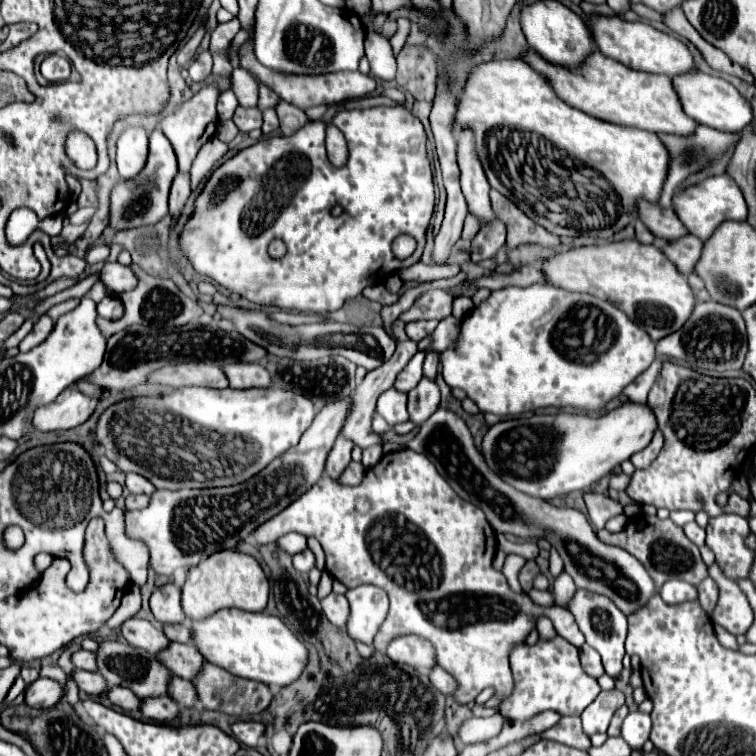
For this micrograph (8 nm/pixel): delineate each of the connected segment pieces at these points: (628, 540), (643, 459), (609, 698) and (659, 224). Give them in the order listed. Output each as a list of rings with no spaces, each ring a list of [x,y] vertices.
[[[640,512],[628,520],[624,530],[620,530],[616,534],[610,534],[608,530],[598,530],[598,534],[600,534],[602,542],[620,546],[626,552],[630,552],[632,556],[636,556],[658,586],[662,586],[666,580],[684,580],[684,582],[690,582],[696,586],[702,582],[702,578],[708,576],[708,568],[700,558],[698,546],[692,544],[686,538],[686,534],[682,532],[682,528],[676,526],[670,518],[660,520],[658,516],[648,516],[648,514]]]
[[[656,430],[656,432],[654,432],[652,442],[650,442],[644,450],[636,452],[636,454],[630,458],[630,460],[632,460],[632,464],[634,464],[636,468],[646,468],[646,466],[650,466],[650,464],[652,464],[652,460],[658,456],[658,452],[660,452],[662,444],[664,444],[664,440],[662,440],[662,432],[660,432],[660,430]]]
[[[620,690],[600,692],[600,696],[582,712],[582,726],[588,736],[596,732],[606,732],[612,714],[624,704],[624,694]]]
[[[644,200],[638,202],[638,208],[640,208],[640,220],[650,228],[650,232],[658,240],[672,242],[688,234],[688,230],[684,228],[684,224],[680,222],[680,218],[672,208],[664,210],[658,204],[650,204]]]

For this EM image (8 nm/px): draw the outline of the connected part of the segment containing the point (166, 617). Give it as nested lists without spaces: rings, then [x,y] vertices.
[[[164,584],[152,592],[150,610],[160,624],[180,624],[186,620],[180,606],[180,588],[174,584]]]

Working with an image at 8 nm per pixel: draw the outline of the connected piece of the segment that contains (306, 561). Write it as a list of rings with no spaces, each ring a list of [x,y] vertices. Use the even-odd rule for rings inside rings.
[[[306,548],[304,552],[294,554],[292,562],[294,562],[294,568],[296,568],[298,572],[310,572],[310,570],[314,568],[314,554]]]

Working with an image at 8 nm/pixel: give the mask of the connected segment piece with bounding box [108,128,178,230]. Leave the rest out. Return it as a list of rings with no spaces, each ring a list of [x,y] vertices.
[[[152,130],[150,134],[150,148],[148,148],[148,160],[144,170],[134,180],[120,180],[114,184],[110,194],[110,216],[108,216],[108,228],[114,230],[130,230],[140,226],[150,226],[160,222],[164,216],[168,216],[168,190],[172,184],[172,178],[178,172],[178,162],[172,144],[162,134],[162,130]]]

